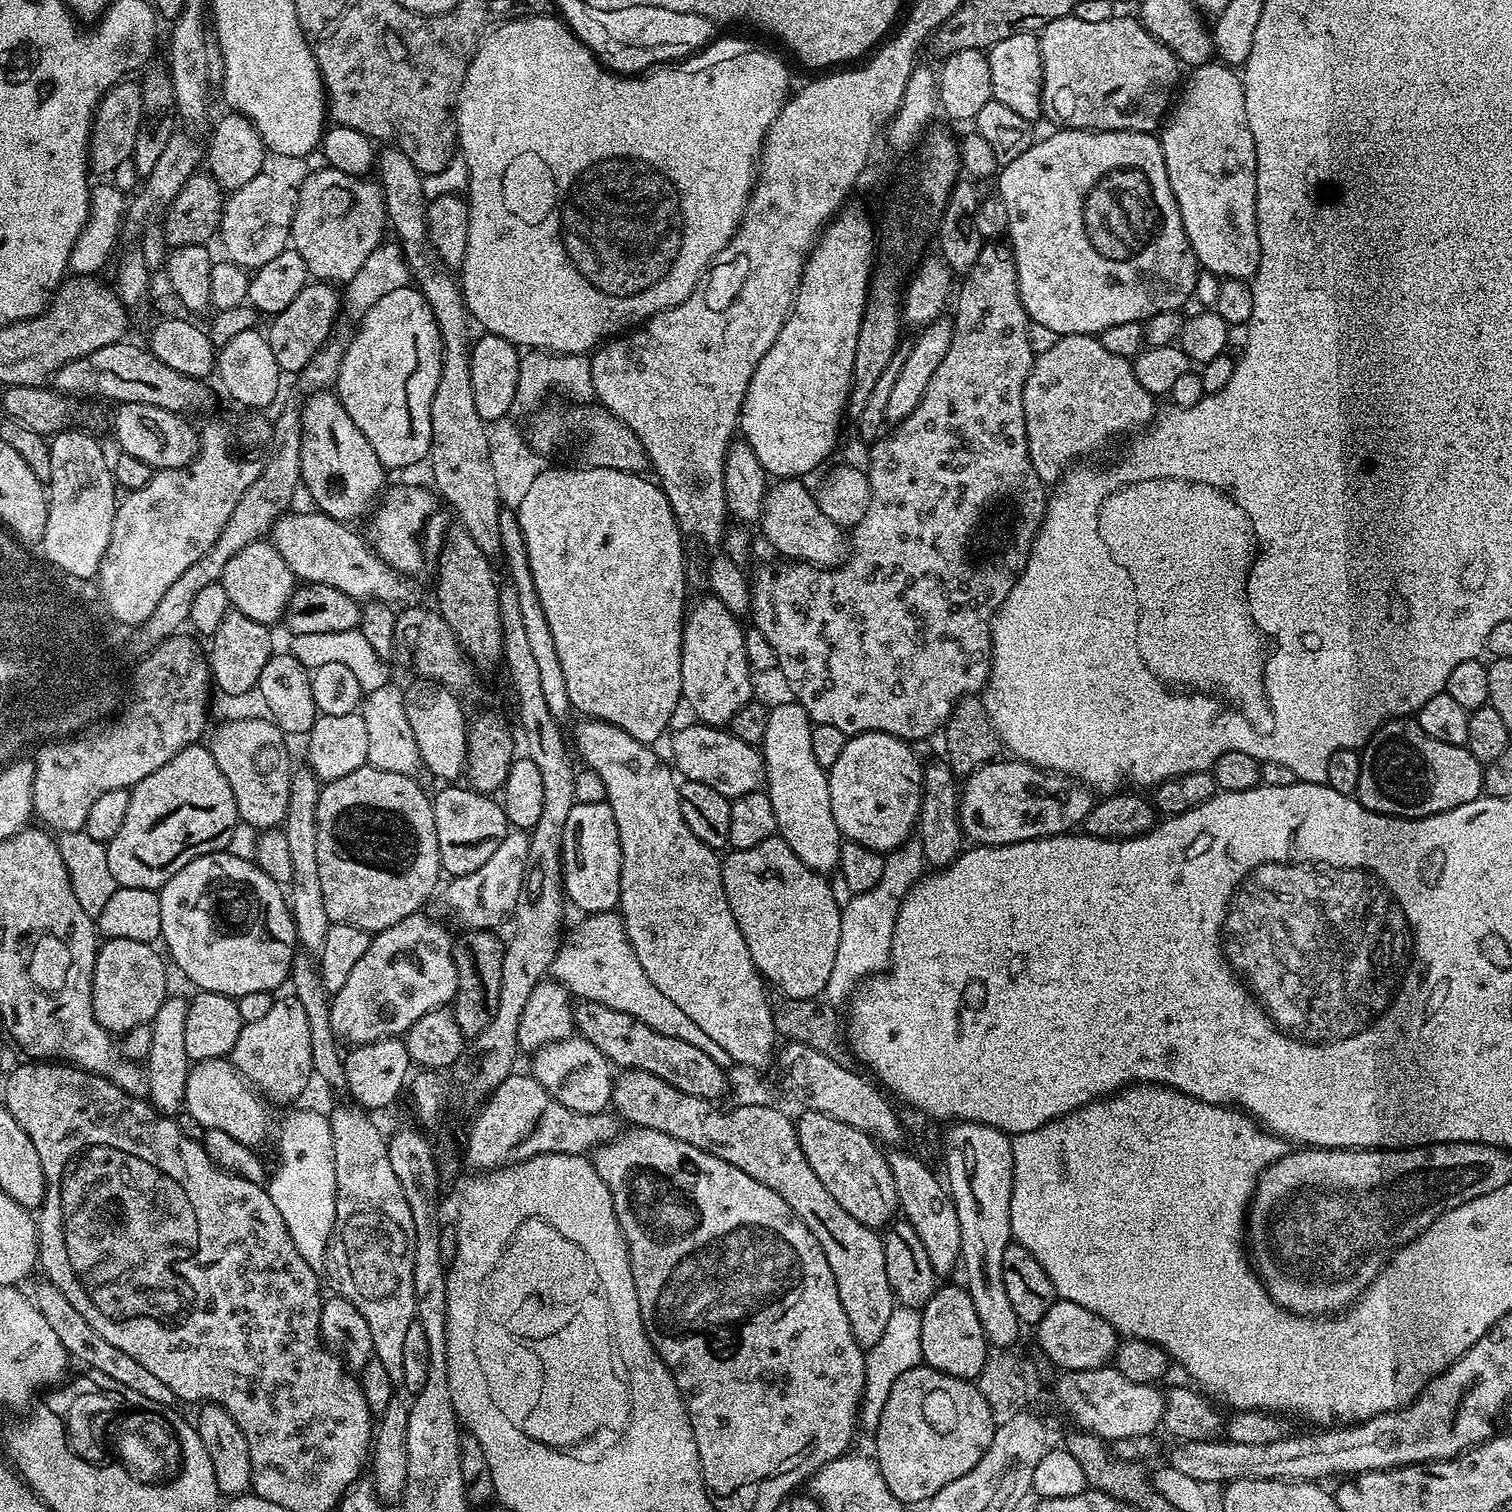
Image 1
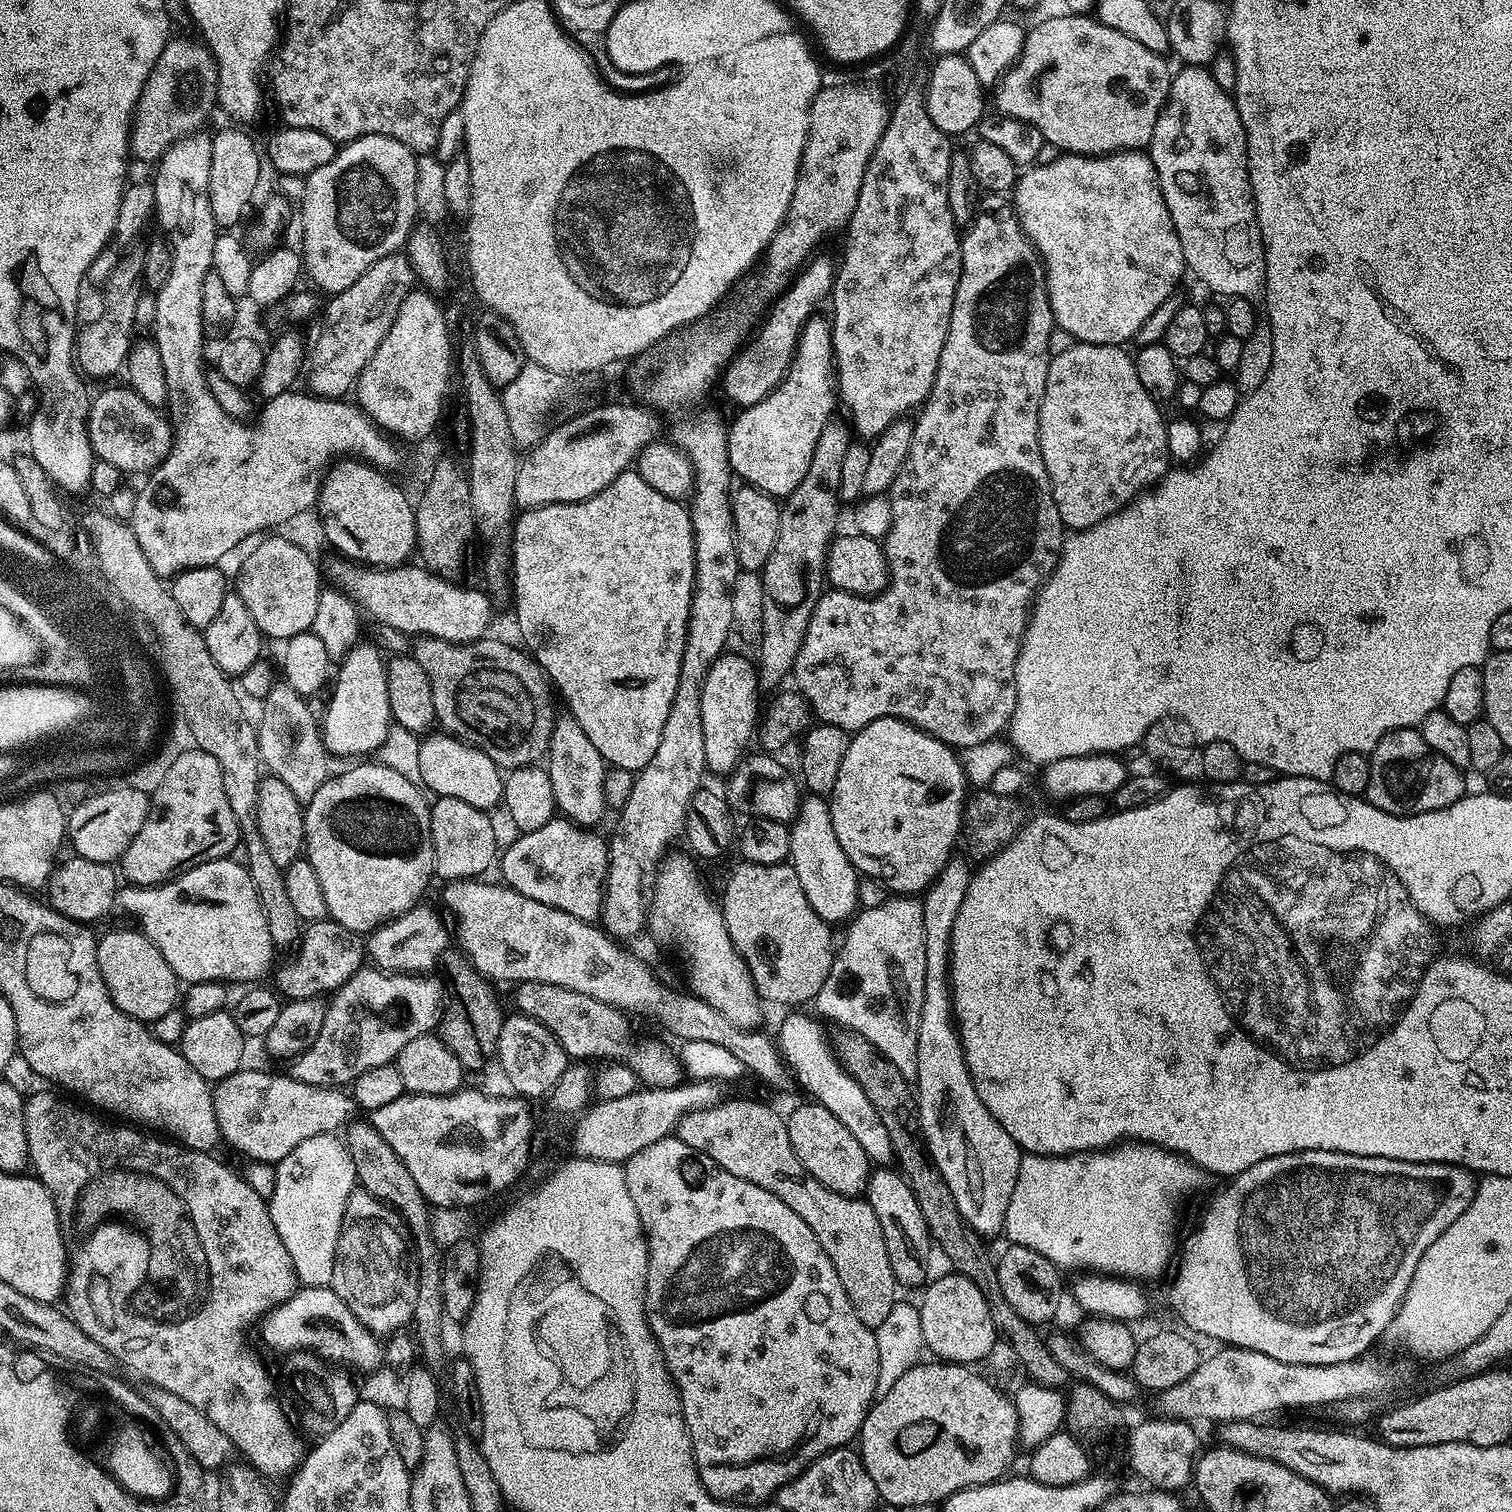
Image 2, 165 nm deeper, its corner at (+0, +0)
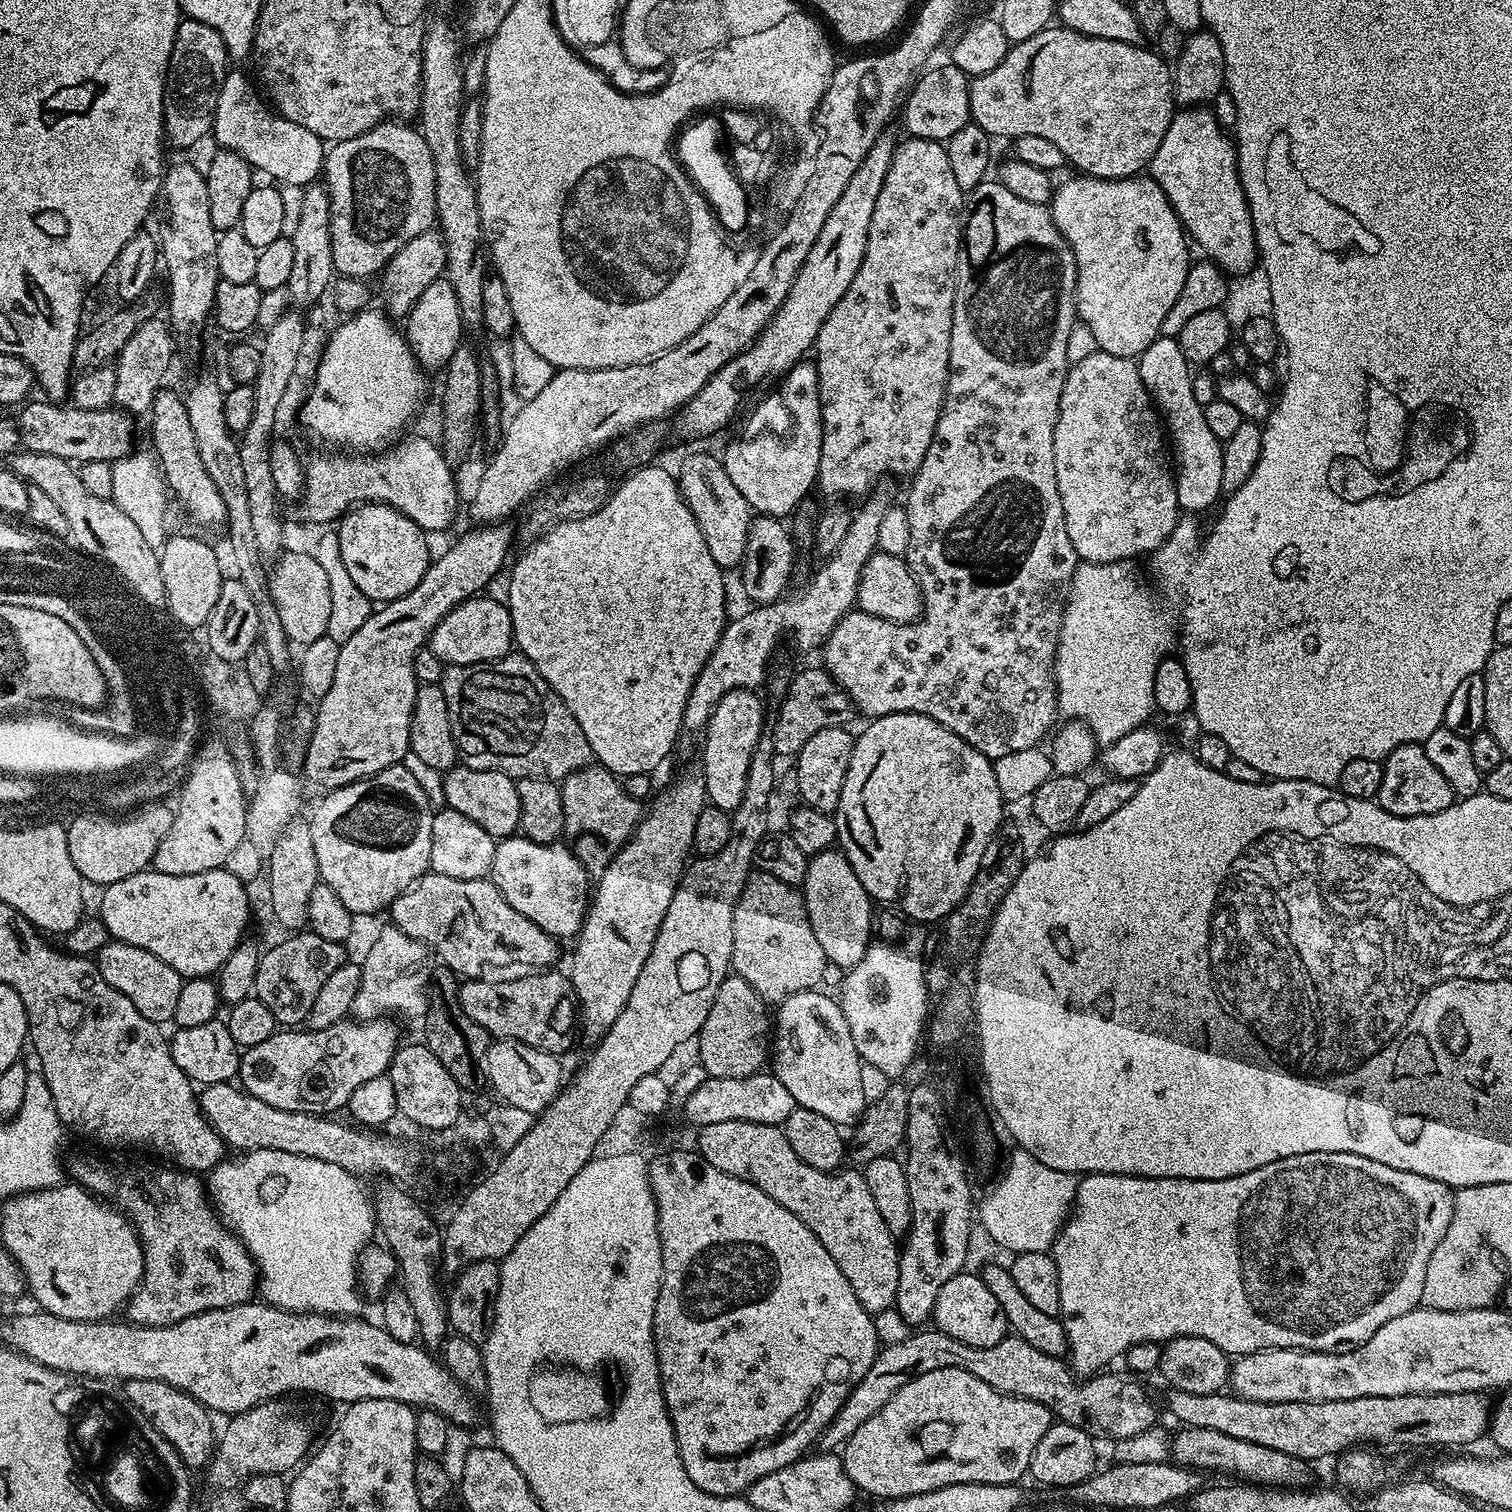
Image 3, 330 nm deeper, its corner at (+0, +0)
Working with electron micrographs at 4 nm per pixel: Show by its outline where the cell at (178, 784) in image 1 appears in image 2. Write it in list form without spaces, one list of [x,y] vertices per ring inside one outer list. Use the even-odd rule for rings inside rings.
[[[184,752],[161,775],[160,785],[150,796],[148,817],[134,842],[118,861],[123,879],[132,886],[154,888],[175,880],[183,872],[208,860],[228,858],[242,840],[240,827],[222,790],[222,770],[210,754]]]

